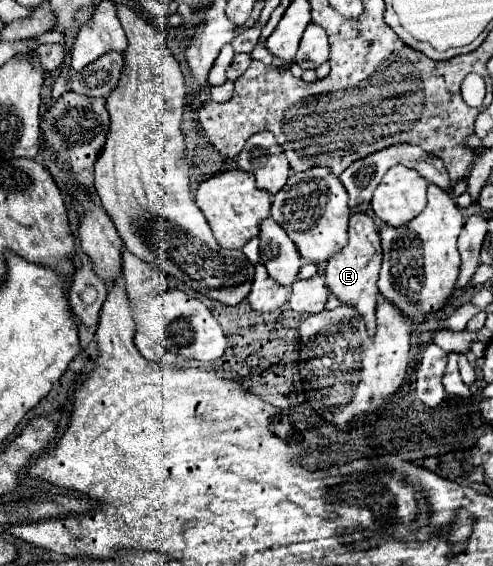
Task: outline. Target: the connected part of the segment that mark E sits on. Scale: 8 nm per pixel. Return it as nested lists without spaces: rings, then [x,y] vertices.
[[[356,212],[350,216],[348,224],[348,234],[350,240],[348,244],[334,254],[326,262],[326,284],[328,288],[344,302],[344,304],[354,304],[356,310],[364,316],[366,326],[370,330],[370,336],[374,334],[374,308],[376,308],[376,296],[378,296],[378,272],[380,272],[380,262],[382,262],[382,248],[380,248],[380,238],[378,238],[378,226],[372,216],[364,212]]]

